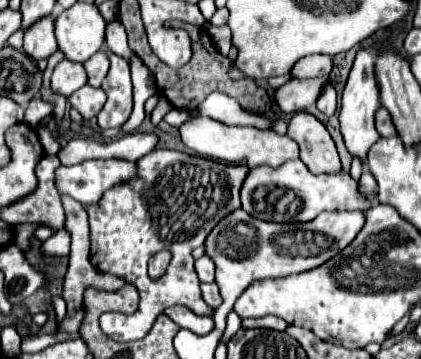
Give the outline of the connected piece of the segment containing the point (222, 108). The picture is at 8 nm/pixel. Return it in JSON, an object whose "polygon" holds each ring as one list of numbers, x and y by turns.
{"polygon":[[213,92,205,98,205,102,191,112,193,118,197,116,207,116,207,118,215,118,223,124,243,124,243,126,255,126,255,128,265,128,271,130,273,128,273,120,255,112,247,112,239,106,237,100,233,100,231,96,223,94,223,92]]}

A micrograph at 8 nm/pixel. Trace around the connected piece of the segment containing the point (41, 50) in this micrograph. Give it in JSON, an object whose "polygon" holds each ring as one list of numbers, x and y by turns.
{"polygon":[[55,16,39,18,33,26,25,30,25,44,23,50,33,58,49,58,57,50,57,38,55,38]]}

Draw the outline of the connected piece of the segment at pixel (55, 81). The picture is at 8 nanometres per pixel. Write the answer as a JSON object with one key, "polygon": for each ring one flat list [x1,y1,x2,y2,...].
{"polygon":[[61,60,51,76,51,88,57,94,71,96,75,90,87,84,87,72,83,64,71,62,71,60]]}

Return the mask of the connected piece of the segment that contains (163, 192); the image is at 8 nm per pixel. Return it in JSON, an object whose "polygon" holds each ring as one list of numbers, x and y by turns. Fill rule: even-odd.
{"polygon":[[153,150,137,160,137,166,139,174,135,182,107,190,103,202,99,202,99,210,87,210,91,224,91,264,101,272,111,272,135,284,141,296,141,310,135,314,107,312,100,316,100,328,117,342,141,340,153,328,157,316,175,304,187,306,199,316,213,314,201,296,201,282,191,252,215,228,215,214,219,224,225,216,241,208,239,192,249,174,247,166,223,164,175,150],[159,250,171,250,173,260,165,276,151,280,147,262]]}

